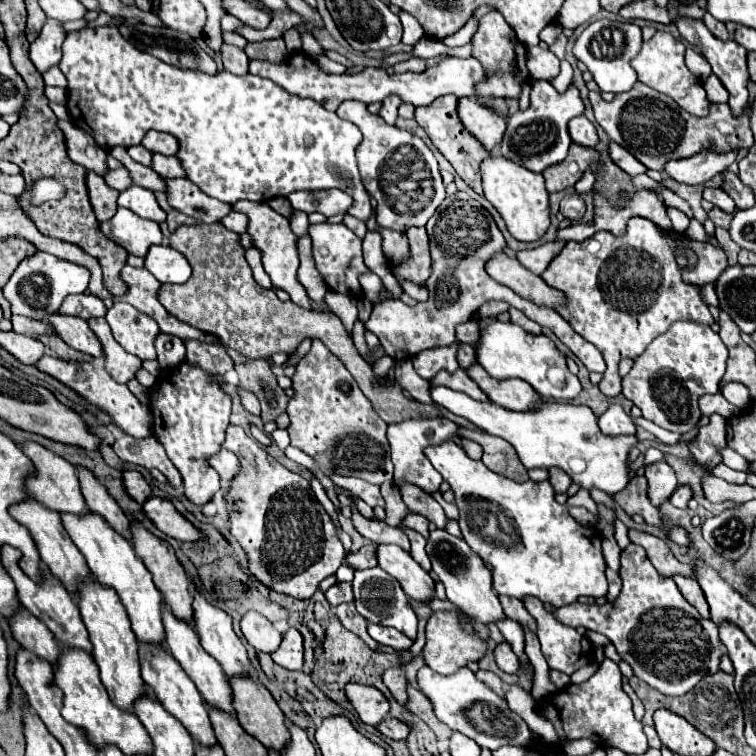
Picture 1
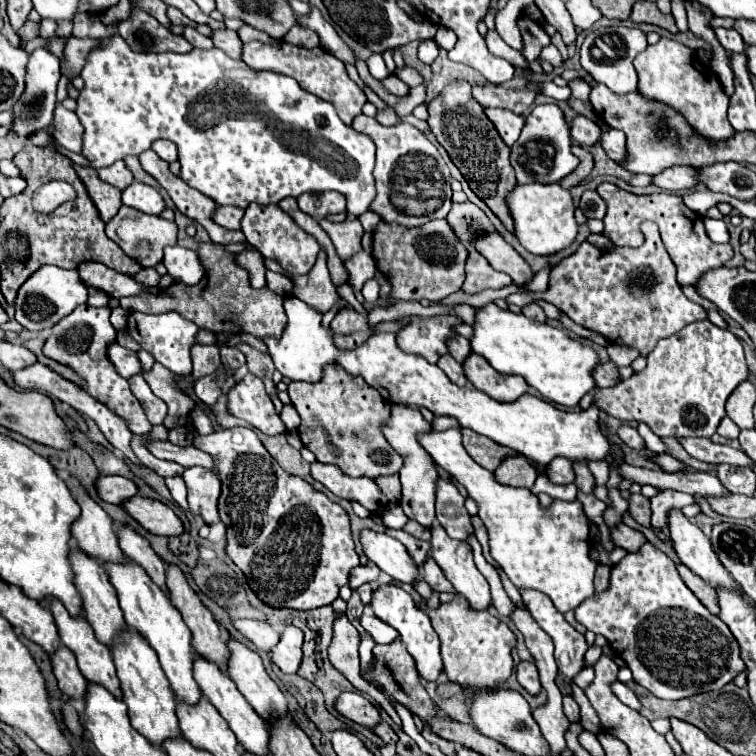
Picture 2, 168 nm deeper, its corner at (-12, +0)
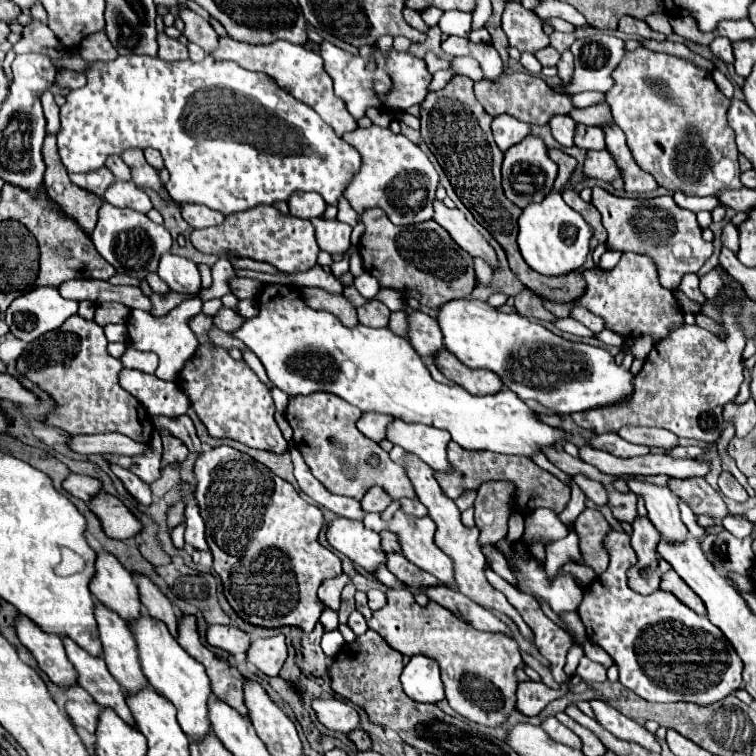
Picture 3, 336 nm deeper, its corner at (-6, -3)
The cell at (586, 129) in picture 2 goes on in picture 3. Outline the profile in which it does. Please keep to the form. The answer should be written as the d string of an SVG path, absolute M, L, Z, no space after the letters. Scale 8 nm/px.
M554 115L548 121L548 125L550 125L550 131L552 131L552 137L560 145L564 145L564 147L574 145L572 139L574 139L574 127L576 127L576 123L568 115Z

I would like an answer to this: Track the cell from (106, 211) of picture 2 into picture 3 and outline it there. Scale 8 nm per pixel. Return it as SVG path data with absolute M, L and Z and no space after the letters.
M48 135L44 139L42 155L46 163L46 175L44 175L46 195L50 197L50 201L56 205L60 213L74 219L78 227L90 235L96 225L96 217L98 217L96 213L98 213L98 207L102 205L102 199L70 183L68 171L58 157L56 135Z

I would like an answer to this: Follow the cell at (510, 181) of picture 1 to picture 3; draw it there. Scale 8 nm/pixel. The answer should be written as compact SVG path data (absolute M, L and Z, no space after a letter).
M552 191L542 203L528 205L518 219L518 225L520 225L518 245L522 257L540 275L558 277L584 267L586 257L590 253L590 237L594 229L582 219L580 213L576 213L564 203L558 191Z

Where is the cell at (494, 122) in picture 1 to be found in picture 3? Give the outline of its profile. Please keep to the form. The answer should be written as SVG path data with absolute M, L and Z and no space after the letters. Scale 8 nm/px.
M498 115L492 121L492 131L494 131L494 139L496 139L496 145L500 147L500 151L508 151L510 147L518 145L518 141L522 141L522 137L530 135L530 125L518 121L510 115Z

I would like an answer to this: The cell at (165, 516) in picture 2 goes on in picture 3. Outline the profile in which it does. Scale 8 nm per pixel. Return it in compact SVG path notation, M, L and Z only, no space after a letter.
M104 491L96 493L96 499L90 499L88 507L100 519L102 529L110 539L130 539L142 527L140 521L122 505L122 501Z

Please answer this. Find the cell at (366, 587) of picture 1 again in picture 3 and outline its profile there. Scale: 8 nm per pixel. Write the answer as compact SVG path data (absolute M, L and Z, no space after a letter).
M416 655L402 671L404 693L418 703L438 703L444 699L444 685L440 681L438 663L424 655Z

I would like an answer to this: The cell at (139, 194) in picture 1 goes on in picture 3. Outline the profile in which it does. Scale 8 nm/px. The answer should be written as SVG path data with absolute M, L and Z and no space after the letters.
M116 181L114 185L110 185L104 193L104 199L116 207L130 207L134 211L140 213L148 213L152 209L152 203L148 199L148 195L136 187L132 181Z

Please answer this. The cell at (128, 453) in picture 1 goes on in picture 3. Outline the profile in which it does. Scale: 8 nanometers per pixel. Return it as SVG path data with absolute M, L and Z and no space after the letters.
M154 431L150 441L151 449L142 455L106 455L106 461L110 465L120 465L124 469L130 469L134 475L138 475L148 485L154 483L160 477L160 465L162 457L162 440L157 431Z

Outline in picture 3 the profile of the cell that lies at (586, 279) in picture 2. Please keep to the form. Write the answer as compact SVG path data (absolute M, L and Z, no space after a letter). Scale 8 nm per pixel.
M622 253L620 263L612 271L586 269L584 279L588 287L582 299L570 305L566 303L560 305L560 303L552 303L544 299L546 309L550 309L556 317L570 317L570 309L574 305L584 305L588 311L600 315L606 321L606 329L612 329L614 333L626 339L652 335L656 341L662 341L670 335L672 329L678 329L684 323L678 301L674 299L670 289L664 289L658 283L658 273L654 269L654 263L646 255Z

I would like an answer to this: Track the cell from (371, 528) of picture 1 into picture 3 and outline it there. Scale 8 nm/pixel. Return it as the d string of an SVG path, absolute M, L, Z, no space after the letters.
M402 553L388 555L386 567L388 567L390 573L396 575L396 579L400 579L408 587L436 587L436 585L442 585L442 581L438 581L434 575L430 575L430 573L418 569L416 565L412 565Z

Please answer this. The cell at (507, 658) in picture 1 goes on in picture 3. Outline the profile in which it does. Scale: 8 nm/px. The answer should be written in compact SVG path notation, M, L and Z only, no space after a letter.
M526 681L518 685L518 703L516 709L526 715L526 717L534 717L538 715L550 701L558 699L569 692L567 684L563 683L560 689L554 690L546 687L544 683L534 683L534 681Z

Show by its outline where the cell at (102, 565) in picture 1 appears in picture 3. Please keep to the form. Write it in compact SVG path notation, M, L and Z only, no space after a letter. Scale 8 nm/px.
M142 615L138 621L134 621L134 625L130 625L130 629L138 643L140 663L144 675L148 677L148 683L176 707L178 723L186 737L190 741L202 741L206 735L212 733L212 725L208 719L208 701L212 697L212 689L206 671L178 645L178 641L168 633L168 627L162 621Z

